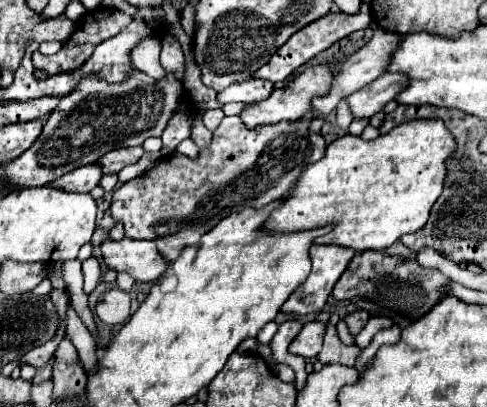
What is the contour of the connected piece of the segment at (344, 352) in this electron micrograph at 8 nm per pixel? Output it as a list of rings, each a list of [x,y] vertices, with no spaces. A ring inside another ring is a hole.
[[[327,324],[327,334],[325,334],[325,342],[323,342],[323,350],[319,352],[317,360],[321,364],[345,364],[345,366],[355,366],[355,360],[359,358],[361,348],[345,346],[339,342],[337,338],[337,330],[335,326]]]

